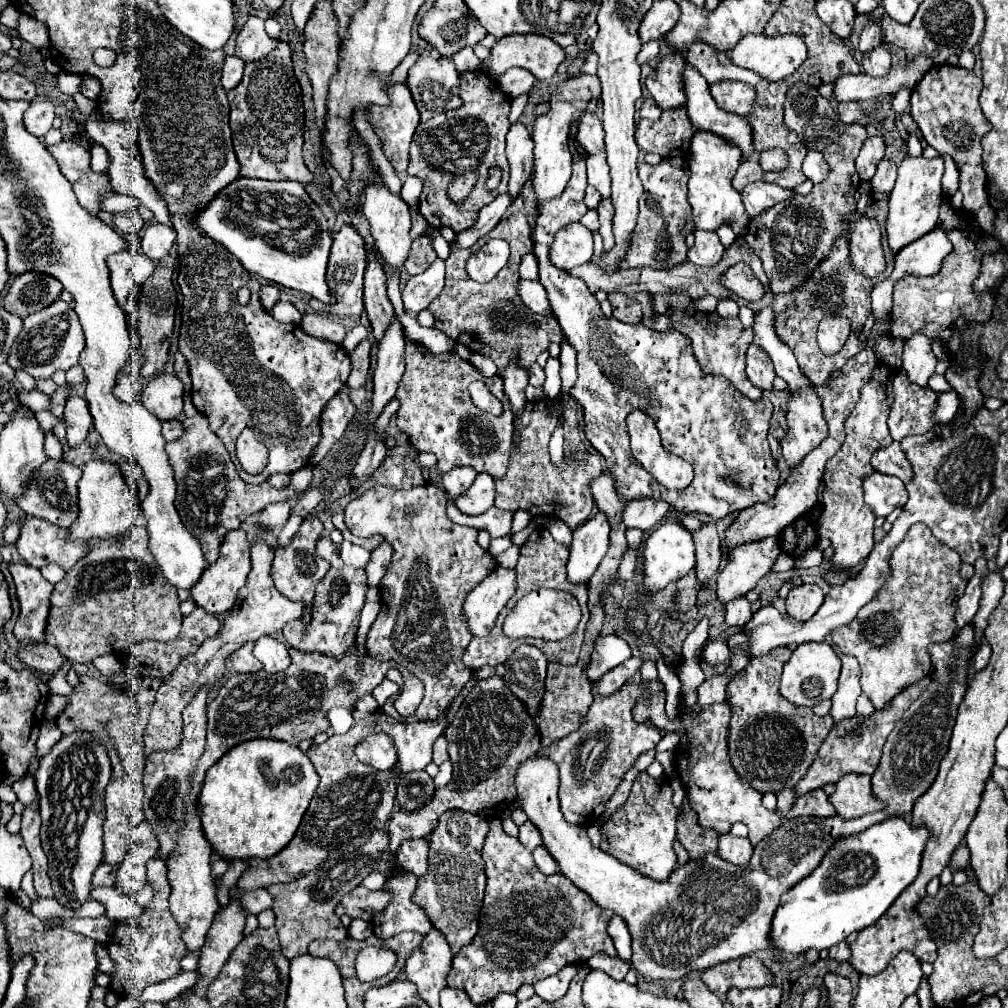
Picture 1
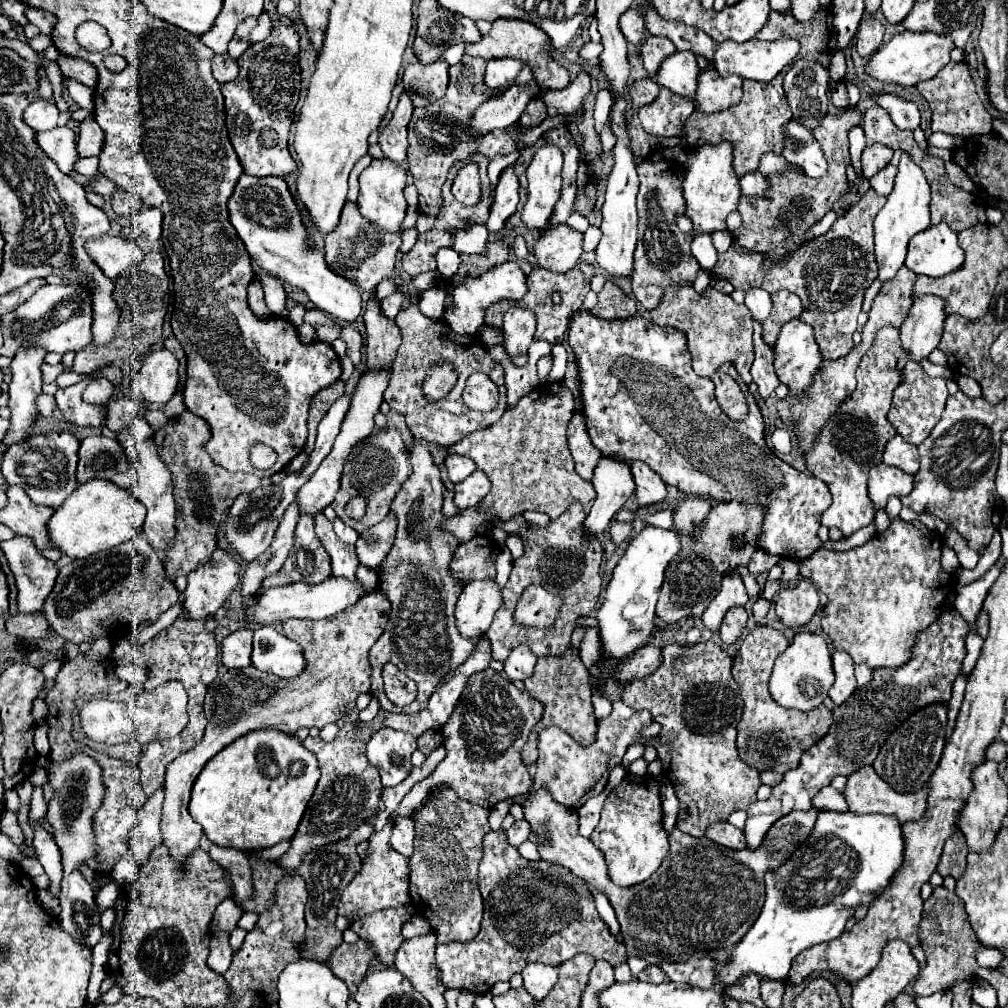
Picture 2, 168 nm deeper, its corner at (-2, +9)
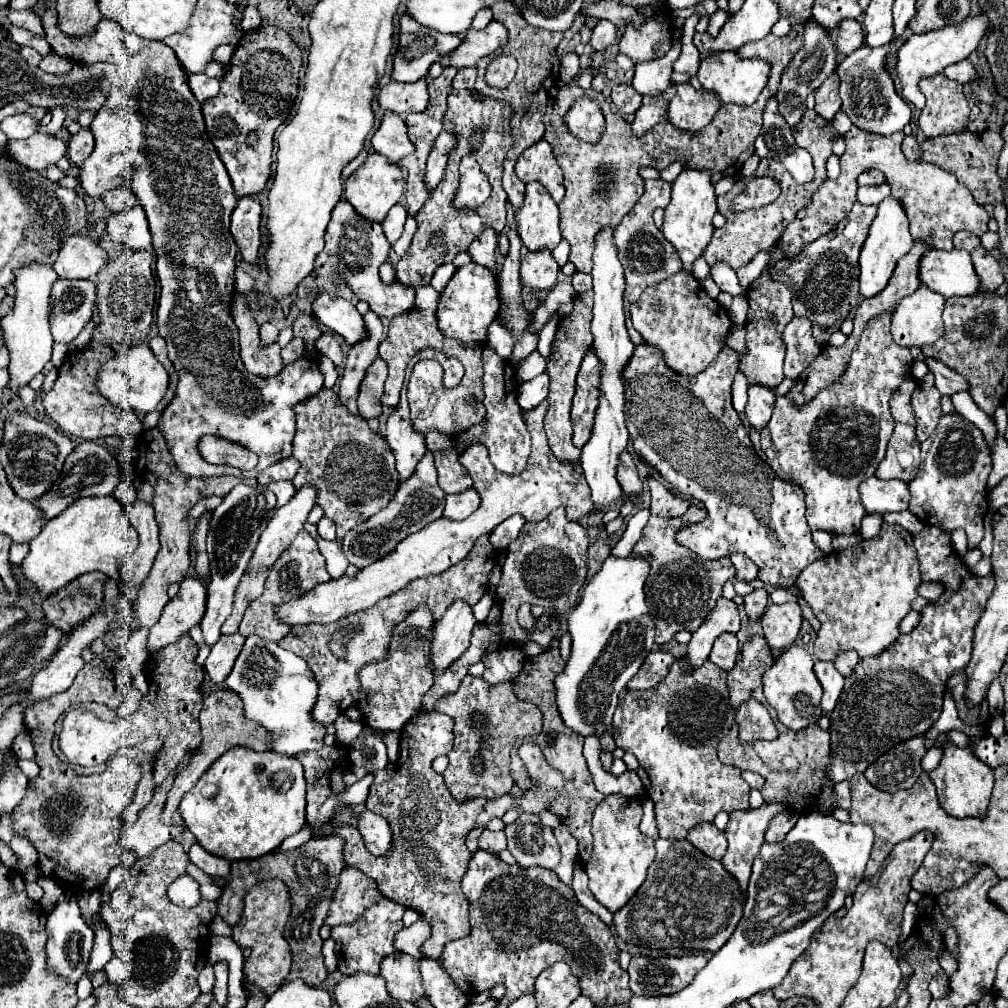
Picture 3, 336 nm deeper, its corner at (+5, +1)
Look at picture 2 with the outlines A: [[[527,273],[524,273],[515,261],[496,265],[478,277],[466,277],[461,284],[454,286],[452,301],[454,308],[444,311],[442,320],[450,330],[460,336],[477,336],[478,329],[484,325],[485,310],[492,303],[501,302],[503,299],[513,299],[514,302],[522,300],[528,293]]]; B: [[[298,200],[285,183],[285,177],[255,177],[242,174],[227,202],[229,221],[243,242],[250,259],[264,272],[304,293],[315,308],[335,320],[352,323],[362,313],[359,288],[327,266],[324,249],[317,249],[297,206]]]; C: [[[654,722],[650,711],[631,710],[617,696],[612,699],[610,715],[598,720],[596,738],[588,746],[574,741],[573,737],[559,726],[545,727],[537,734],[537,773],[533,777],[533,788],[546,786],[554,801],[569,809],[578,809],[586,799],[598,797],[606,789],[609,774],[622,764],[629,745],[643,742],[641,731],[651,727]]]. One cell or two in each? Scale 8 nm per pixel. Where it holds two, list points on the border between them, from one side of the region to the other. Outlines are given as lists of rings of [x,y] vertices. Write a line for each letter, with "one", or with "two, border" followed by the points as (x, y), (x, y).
A: one
B: one
C: one

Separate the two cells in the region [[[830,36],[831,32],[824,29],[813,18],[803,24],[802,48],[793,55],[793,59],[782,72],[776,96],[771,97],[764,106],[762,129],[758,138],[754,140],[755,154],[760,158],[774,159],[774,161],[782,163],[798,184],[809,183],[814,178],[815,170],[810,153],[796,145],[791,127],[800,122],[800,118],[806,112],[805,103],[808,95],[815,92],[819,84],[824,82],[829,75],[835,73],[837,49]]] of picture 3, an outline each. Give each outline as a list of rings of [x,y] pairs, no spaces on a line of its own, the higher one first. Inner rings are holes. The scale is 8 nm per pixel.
[[[813,18],[803,24],[802,48],[793,55],[793,59],[781,75],[781,83],[775,98],[778,102],[778,110],[782,114],[785,123],[794,127],[800,122],[800,118],[806,112],[806,99],[815,92],[819,84],[824,82],[829,75],[835,73],[837,60],[835,43],[832,41],[831,32],[828,32]]]
[[[775,97],[767,101],[762,116],[762,129],[754,140],[755,154],[782,163],[798,184],[809,183],[815,175],[813,159],[808,151],[796,145]]]

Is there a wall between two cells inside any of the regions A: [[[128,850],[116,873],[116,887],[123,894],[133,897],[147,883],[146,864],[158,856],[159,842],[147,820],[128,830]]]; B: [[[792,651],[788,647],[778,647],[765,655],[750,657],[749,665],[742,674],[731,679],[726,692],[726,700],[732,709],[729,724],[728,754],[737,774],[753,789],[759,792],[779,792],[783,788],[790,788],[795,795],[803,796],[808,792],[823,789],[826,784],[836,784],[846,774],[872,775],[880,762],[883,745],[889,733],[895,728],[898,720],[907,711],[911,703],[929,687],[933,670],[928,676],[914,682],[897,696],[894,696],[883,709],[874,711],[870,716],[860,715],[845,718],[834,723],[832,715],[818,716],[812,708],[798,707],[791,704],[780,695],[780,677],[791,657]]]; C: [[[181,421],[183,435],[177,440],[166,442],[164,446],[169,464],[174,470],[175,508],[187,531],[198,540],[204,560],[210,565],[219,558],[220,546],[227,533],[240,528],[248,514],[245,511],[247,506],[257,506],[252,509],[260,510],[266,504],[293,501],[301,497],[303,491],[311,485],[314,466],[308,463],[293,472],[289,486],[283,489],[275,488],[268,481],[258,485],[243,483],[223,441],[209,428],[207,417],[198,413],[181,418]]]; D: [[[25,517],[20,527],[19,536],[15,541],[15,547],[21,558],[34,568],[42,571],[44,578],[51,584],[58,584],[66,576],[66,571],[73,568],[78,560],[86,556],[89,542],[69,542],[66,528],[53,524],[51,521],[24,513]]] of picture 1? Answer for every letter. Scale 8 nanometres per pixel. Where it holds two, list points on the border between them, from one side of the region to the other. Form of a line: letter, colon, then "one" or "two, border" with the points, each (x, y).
A: one
B: two, border (834, 723), (820, 743), (817, 753), (804, 775), (792, 789)
C: one
D: two, border (40, 569), (48, 563), (56, 563), (66, 570)

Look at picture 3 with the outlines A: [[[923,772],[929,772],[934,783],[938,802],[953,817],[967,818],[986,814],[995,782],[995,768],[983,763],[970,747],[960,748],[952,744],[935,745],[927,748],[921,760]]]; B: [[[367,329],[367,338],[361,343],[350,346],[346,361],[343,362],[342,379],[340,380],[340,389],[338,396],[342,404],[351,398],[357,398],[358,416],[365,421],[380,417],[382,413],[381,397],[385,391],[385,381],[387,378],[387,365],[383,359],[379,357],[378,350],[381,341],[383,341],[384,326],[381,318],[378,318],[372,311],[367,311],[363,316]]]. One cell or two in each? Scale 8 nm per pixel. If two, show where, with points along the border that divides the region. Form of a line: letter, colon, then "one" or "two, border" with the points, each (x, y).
A: two, border (940, 745), (941, 756), (937, 765), (929, 772)
B: two, border (378, 355), (371, 362), (361, 380), (357, 397)

